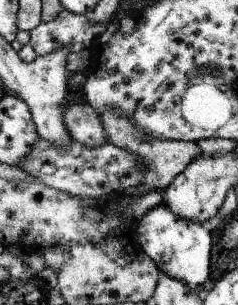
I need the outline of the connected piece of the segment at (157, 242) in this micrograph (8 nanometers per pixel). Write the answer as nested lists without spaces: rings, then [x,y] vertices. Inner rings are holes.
[[[161,200],[159,206],[151,208],[136,223],[135,233],[140,247],[151,260],[156,261],[160,272],[165,276],[171,276],[173,280],[181,280],[192,288],[202,285],[209,278],[211,249],[214,241],[213,235],[204,227],[204,224],[191,222],[173,214]]]

